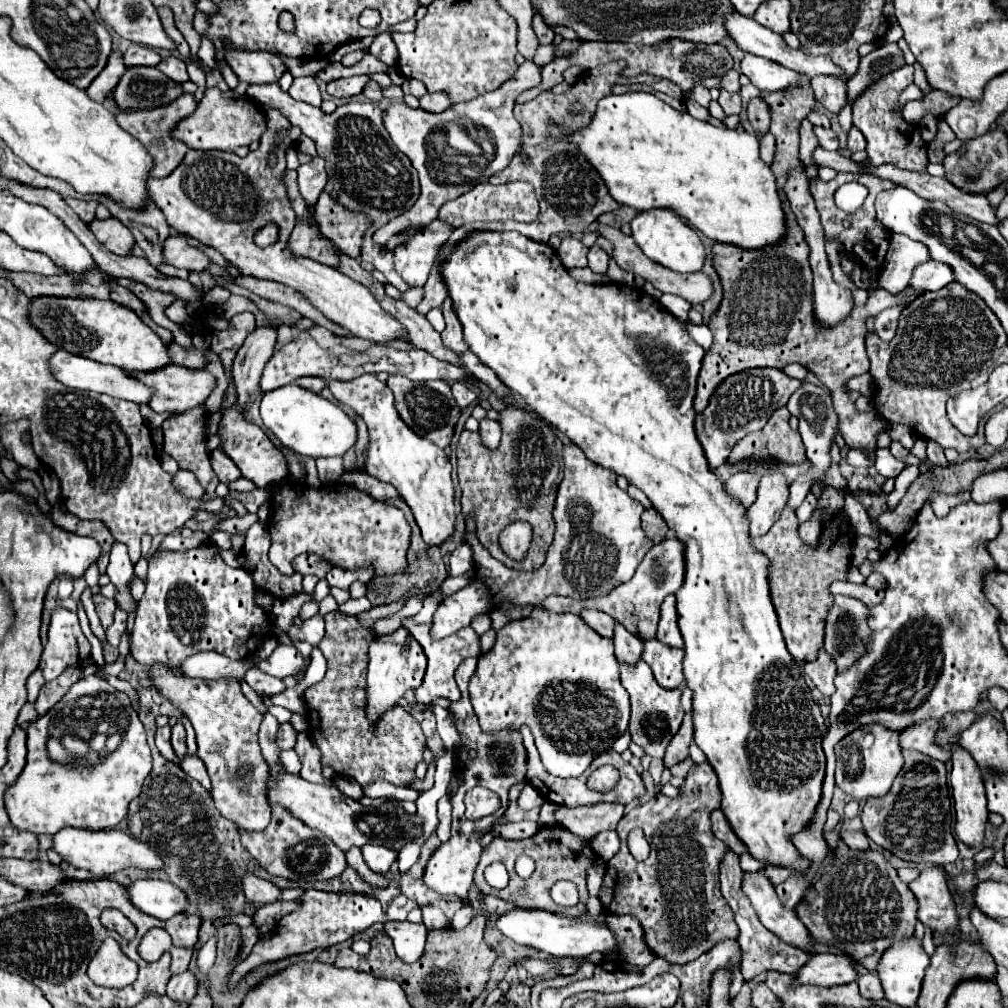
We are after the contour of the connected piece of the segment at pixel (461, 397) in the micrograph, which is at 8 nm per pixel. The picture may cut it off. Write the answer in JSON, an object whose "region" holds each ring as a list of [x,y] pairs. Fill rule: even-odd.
{"region":[[[454,383],[452,385],[452,395],[458,401],[458,407],[464,409],[466,405],[470,405],[476,399],[476,393],[472,393],[464,383]]]}

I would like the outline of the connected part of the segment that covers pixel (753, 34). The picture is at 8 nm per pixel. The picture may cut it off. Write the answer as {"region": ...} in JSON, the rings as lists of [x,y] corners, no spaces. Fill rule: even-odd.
{"region":[[[732,13],[730,17],[726,17],[726,29],[728,29],[730,37],[738,43],[738,47],[744,49],[744,51],[748,51],[748,53],[752,53],[752,55],[772,59],[772,61],[776,61],[776,63],[780,63],[780,65],[784,65],[784,67],[788,67],[788,69],[794,69],[794,71],[798,71],[798,73],[806,73],[810,79],[816,77],[816,75],[836,75],[836,77],[846,79],[846,77],[842,75],[840,67],[836,67],[828,57],[812,57],[812,55],[802,53],[800,49],[790,49],[790,47],[784,43],[782,35],[778,35],[778,33],[762,27],[762,25],[756,23],[752,17],[746,17],[746,15],[740,15],[740,13]]]}

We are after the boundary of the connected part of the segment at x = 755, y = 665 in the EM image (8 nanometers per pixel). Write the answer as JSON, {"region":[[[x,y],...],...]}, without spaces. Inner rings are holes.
{"region":[[[474,231],[468,233],[462,241],[458,241],[450,255],[442,261],[436,261],[440,269],[440,277],[448,289],[448,297],[454,303],[454,311],[464,327],[464,341],[468,343],[470,351],[486,365],[490,367],[498,379],[506,387],[510,387],[514,393],[518,393],[528,409],[532,409],[538,417],[548,421],[552,427],[562,431],[566,437],[570,437],[590,461],[608,467],[616,471],[618,475],[624,475],[632,485],[642,489],[646,497],[652,501],[654,509],[666,519],[668,527],[676,531],[678,539],[684,541],[686,545],[686,577],[684,585],[676,593],[678,599],[678,625],[684,637],[684,679],[686,685],[692,689],[692,721],[694,721],[694,743],[704,751],[708,757],[708,763],[718,775],[718,785],[722,793],[722,811],[726,819],[730,821],[734,833],[738,839],[746,845],[748,853],[762,861],[764,865],[778,865],[786,867],[792,873],[804,873],[810,869],[812,861],[802,857],[802,853],[794,847],[792,837],[804,829],[810,827],[814,813],[820,805],[822,799],[822,783],[826,777],[826,755],[822,751],[822,735],[826,731],[824,717],[820,713],[818,703],[812,699],[812,693],[800,673],[798,663],[792,659],[792,655],[786,649],[784,637],[778,627],[776,611],[770,601],[770,591],[768,591],[768,559],[766,555],[758,553],[748,537],[748,521],[744,517],[746,509],[732,499],[726,491],[724,485],[718,481],[714,471],[708,467],[708,461],[704,457],[702,445],[696,439],[694,433],[694,417],[696,411],[692,407],[694,393],[696,393],[696,377],[700,371],[700,363],[704,357],[704,349],[684,333],[680,321],[666,311],[656,299],[646,295],[638,287],[628,287],[628,285],[586,285],[570,279],[566,267],[562,267],[562,261],[558,259],[556,251],[548,243],[538,243],[534,239],[526,239],[524,235],[518,233],[502,233],[502,231]]]}

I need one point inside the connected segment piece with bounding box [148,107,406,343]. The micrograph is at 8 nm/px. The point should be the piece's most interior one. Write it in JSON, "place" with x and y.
{"place":[192,197]}

